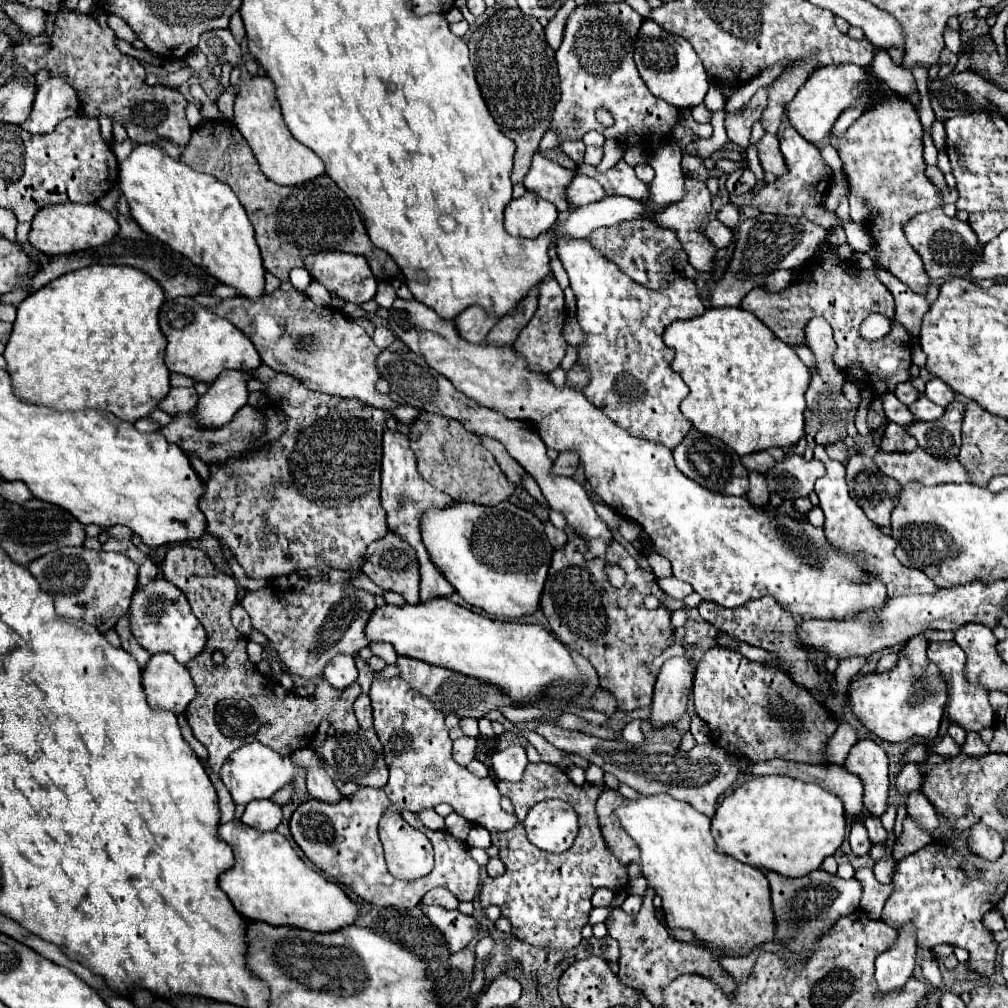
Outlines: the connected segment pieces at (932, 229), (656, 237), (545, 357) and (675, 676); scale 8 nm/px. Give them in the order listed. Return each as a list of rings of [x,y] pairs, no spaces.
[[[941,208],[915,214],[909,218],[903,226],[905,238],[909,244],[917,250],[917,254],[923,258],[925,270],[931,280],[947,278],[947,276],[963,276],[971,270],[971,266],[977,262],[981,254],[981,246],[977,242],[975,232],[967,222],[961,222],[959,218],[949,218]]]
[[[647,218],[639,220],[627,220],[619,222],[615,226],[597,228],[589,236],[591,244],[599,248],[611,262],[615,262],[627,276],[631,276],[637,284],[643,284],[645,288],[659,290],[661,286],[673,282],[673,278],[683,276],[683,268],[687,264],[687,254],[677,240],[673,230],[661,228],[655,222]]]
[[[549,278],[545,282],[539,284],[539,308],[537,312],[533,314],[533,318],[529,320],[529,324],[519,332],[517,340],[513,342],[515,350],[519,354],[525,356],[527,364],[531,370],[535,372],[545,372],[549,374],[553,368],[557,368],[563,360],[563,354],[565,354],[565,348],[567,348],[567,342],[561,334],[563,330],[563,324],[565,324],[565,318],[567,318],[567,312],[565,312],[565,298],[563,298],[563,290],[559,288],[559,284]]]
[[[687,656],[669,658],[659,674],[655,684],[655,696],[651,704],[651,724],[665,726],[677,722],[687,708],[691,686],[693,686],[695,664]]]

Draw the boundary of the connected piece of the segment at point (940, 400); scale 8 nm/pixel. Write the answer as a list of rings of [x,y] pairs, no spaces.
[[[933,378],[931,382],[927,382],[925,396],[927,396],[931,402],[943,406],[943,408],[949,406],[949,404],[955,400],[955,392],[953,392],[943,380],[939,380],[939,378]]]

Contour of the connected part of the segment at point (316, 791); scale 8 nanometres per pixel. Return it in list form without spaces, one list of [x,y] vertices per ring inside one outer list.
[[[301,748],[293,752],[293,760],[299,766],[307,768],[307,790],[311,798],[321,800],[325,804],[337,804],[343,798],[343,794],[327,774],[323,762],[317,758],[317,754],[311,748]]]

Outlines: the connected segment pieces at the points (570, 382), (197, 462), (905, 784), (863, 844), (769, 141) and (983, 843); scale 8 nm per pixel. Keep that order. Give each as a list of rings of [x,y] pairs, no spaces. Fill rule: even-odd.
[[[579,362],[567,372],[567,386],[575,388],[575,390],[583,390],[587,380],[589,380],[589,374],[587,374],[587,370],[583,366],[579,366]]]
[[[189,452],[187,456],[189,456],[189,462],[191,462],[193,470],[199,474],[199,478],[201,478],[201,480],[207,480],[207,478],[209,478],[209,466],[207,466],[197,454],[193,454],[193,452]]]
[[[909,762],[905,764],[905,768],[901,770],[901,774],[897,776],[897,790],[903,794],[909,794],[913,790],[919,790],[923,786],[923,764],[917,762]]]
[[[855,822],[851,826],[851,834],[849,834],[849,844],[855,856],[865,856],[871,850],[871,842],[867,838],[867,830],[861,822]]]
[[[765,134],[759,142],[757,142],[757,154],[761,160],[761,166],[765,172],[773,172],[775,176],[785,174],[785,160],[783,154],[779,150],[779,140],[773,134]]]
[[[985,824],[971,826],[969,848],[985,860],[997,860],[1003,852],[1003,838]]]

